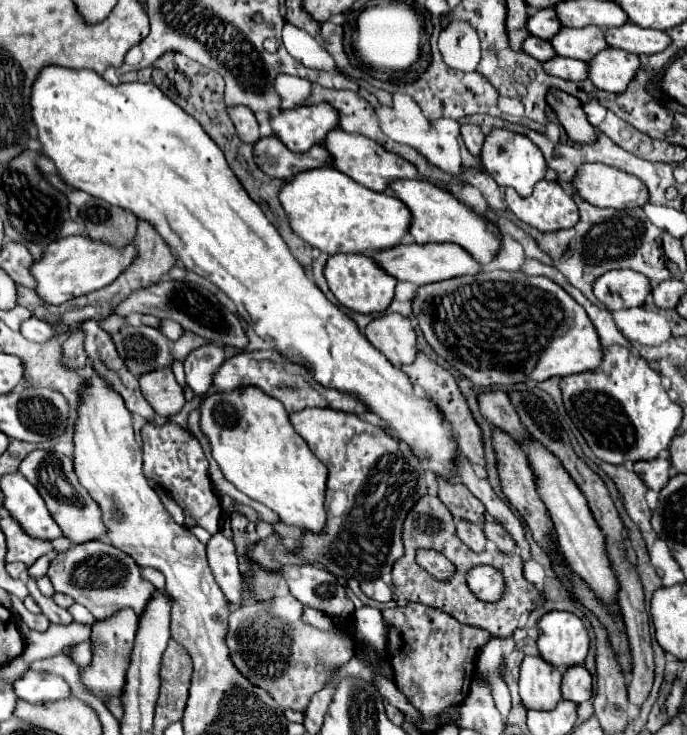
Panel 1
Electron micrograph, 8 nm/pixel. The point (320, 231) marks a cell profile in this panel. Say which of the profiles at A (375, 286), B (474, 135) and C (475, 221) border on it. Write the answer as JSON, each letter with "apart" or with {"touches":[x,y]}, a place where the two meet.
{"A":{"touches":[351,253]},"B":"apart","C":{"touches":[405,206]}}

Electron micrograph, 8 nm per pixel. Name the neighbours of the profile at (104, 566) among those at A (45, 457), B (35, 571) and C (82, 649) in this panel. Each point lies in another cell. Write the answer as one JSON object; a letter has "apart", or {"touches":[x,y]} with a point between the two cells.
{"A":{"touches":[88,540]},"B":{"touches":[48,564]},"C":"apart"}

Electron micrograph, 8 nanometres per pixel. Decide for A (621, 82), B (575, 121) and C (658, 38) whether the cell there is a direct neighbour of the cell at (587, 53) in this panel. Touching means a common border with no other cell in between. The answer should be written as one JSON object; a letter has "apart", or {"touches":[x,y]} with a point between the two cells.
{"A":{"touches":[598,54]},"B":"apart","C":{"touches":[605,38]}}

